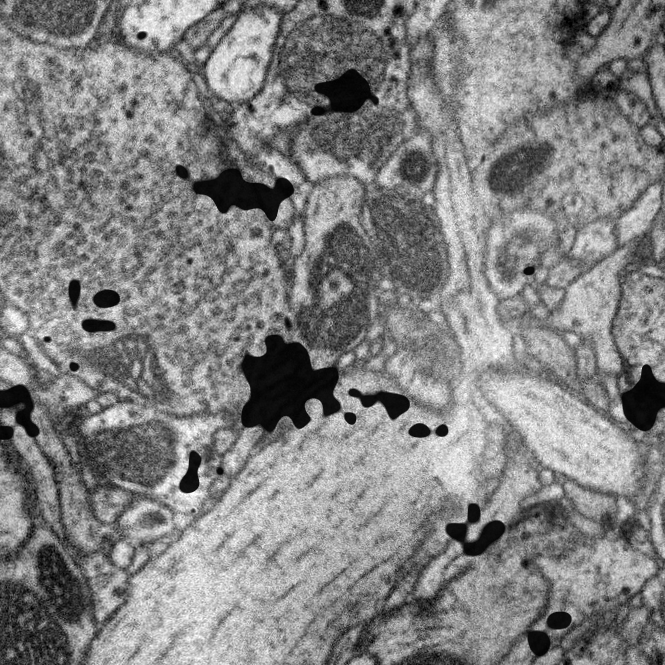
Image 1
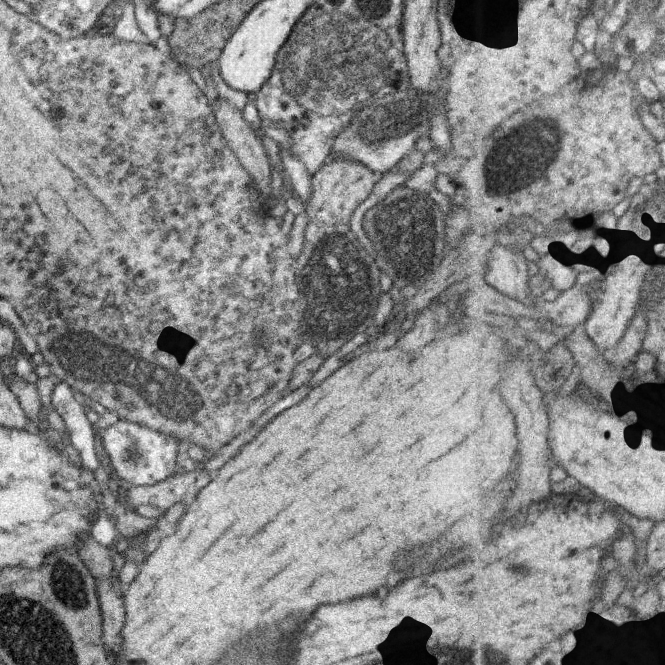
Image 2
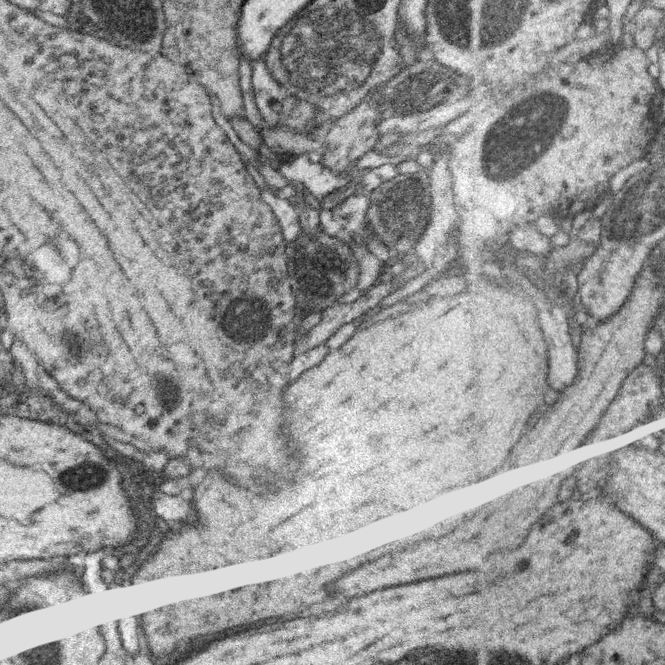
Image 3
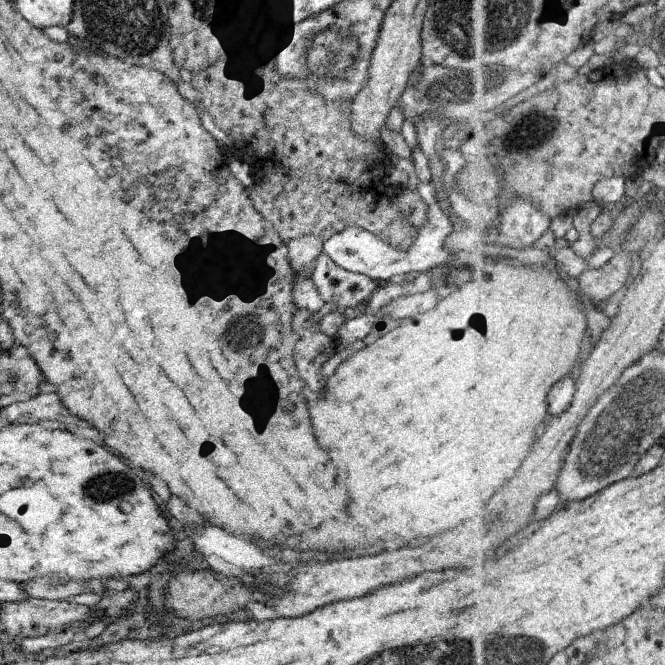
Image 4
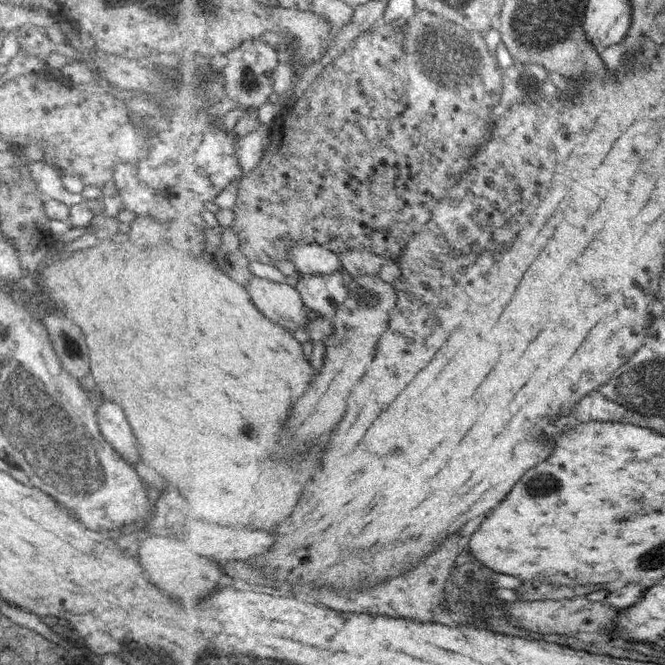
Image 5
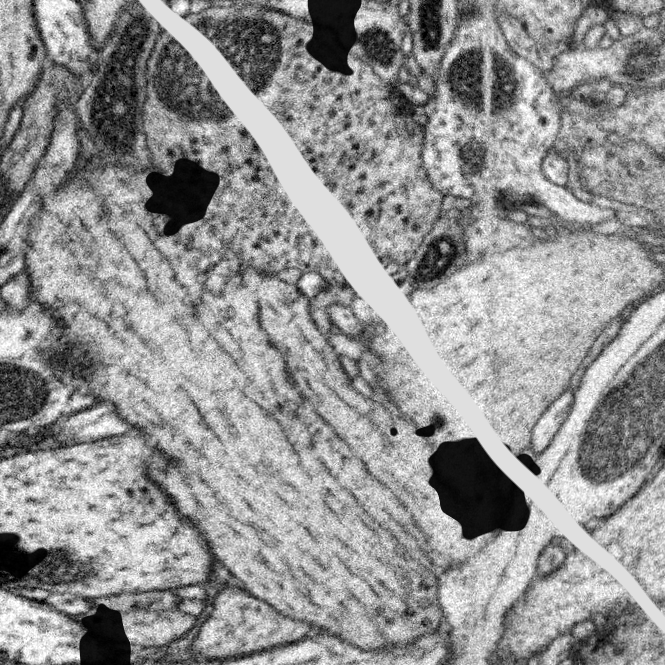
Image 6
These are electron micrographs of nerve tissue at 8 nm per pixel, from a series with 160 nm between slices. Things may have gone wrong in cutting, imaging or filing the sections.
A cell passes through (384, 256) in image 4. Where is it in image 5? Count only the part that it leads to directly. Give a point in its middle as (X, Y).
(314, 259)

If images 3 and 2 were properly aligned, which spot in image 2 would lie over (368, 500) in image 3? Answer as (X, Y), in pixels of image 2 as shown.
(372, 511)

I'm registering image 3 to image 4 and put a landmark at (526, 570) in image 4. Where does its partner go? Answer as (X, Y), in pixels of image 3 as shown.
(530, 582)

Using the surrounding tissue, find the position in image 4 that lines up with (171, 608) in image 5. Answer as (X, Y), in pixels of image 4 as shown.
(496, 609)

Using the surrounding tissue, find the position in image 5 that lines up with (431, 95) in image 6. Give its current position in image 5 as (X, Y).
(248, 100)

